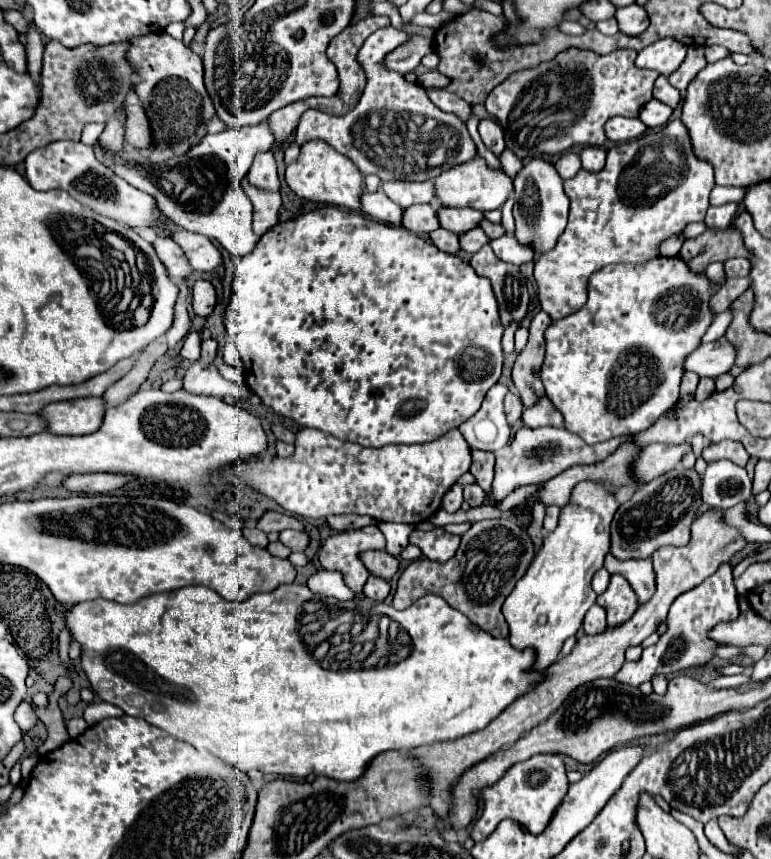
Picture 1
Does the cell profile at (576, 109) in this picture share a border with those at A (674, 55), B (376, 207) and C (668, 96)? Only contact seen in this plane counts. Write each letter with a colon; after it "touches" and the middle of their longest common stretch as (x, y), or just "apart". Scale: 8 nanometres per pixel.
A: touches (643, 68)
B: apart
C: touches (653, 85)

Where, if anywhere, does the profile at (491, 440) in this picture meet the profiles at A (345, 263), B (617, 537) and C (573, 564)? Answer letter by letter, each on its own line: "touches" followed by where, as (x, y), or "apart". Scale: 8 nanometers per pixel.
A: touches (480, 405)
B: apart
C: apart

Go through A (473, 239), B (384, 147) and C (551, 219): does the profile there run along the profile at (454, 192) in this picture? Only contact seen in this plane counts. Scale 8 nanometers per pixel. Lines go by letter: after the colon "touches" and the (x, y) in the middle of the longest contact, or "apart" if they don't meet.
A: apart
B: touches (454, 166)
C: touches (513, 188)

